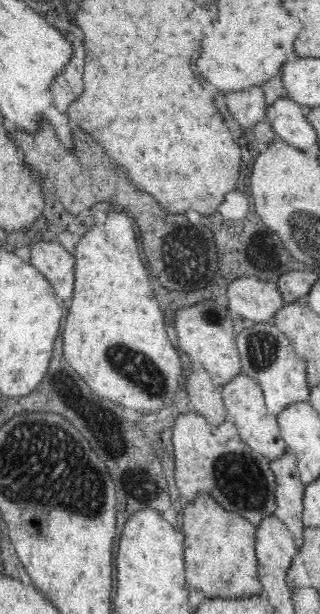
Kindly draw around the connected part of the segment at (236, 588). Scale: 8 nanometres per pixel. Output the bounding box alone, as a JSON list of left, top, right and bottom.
[181,492,263,598]

